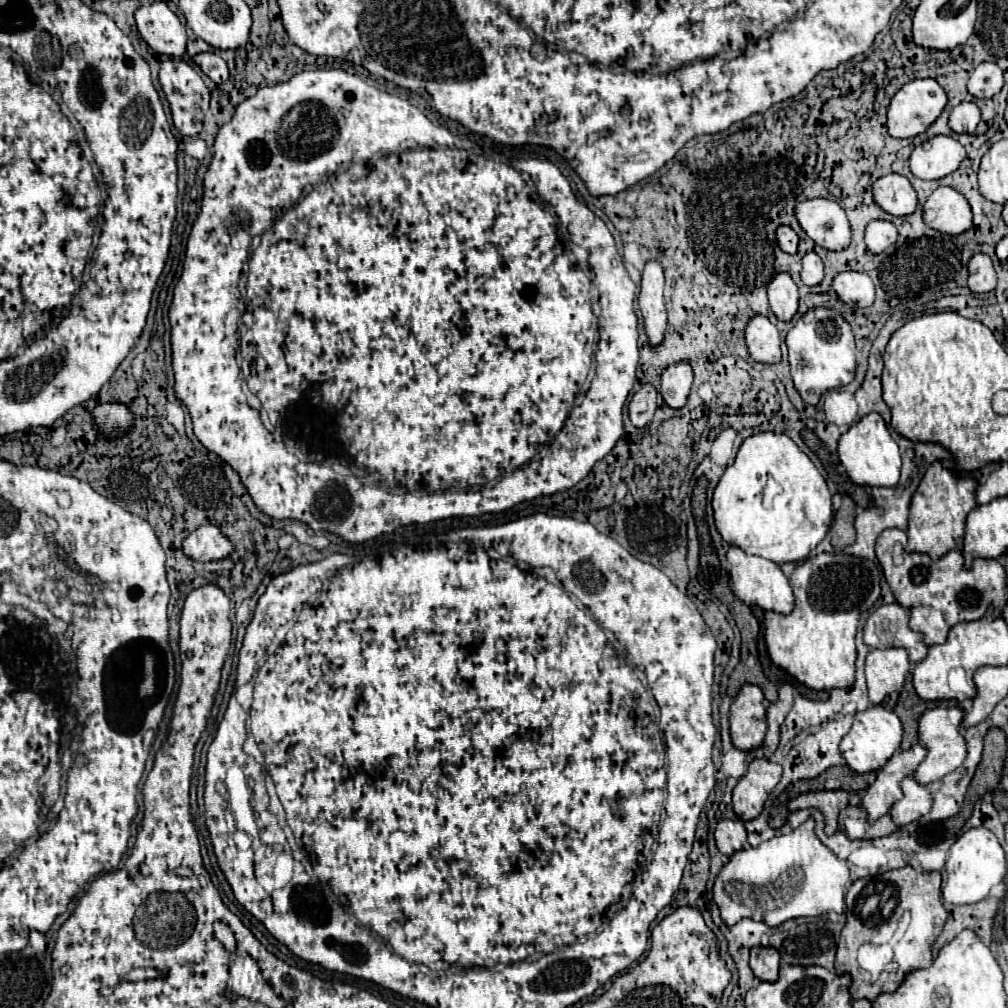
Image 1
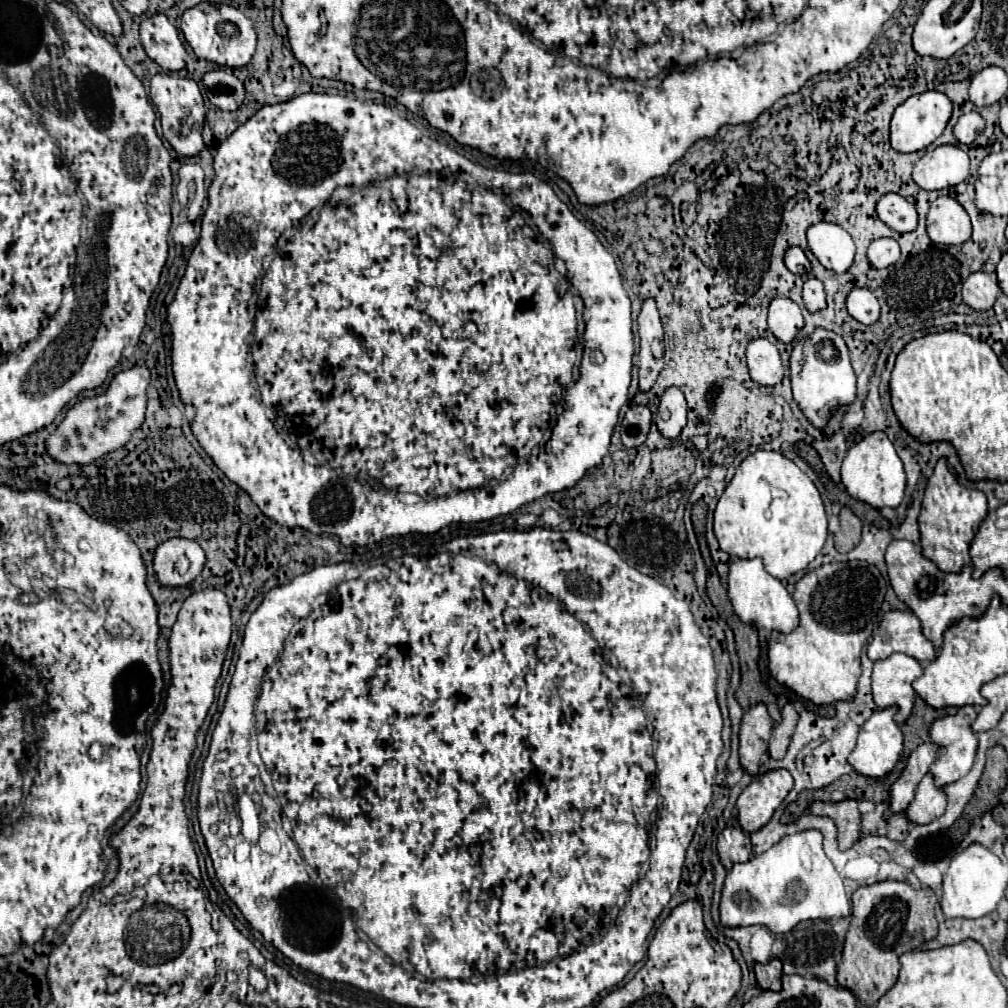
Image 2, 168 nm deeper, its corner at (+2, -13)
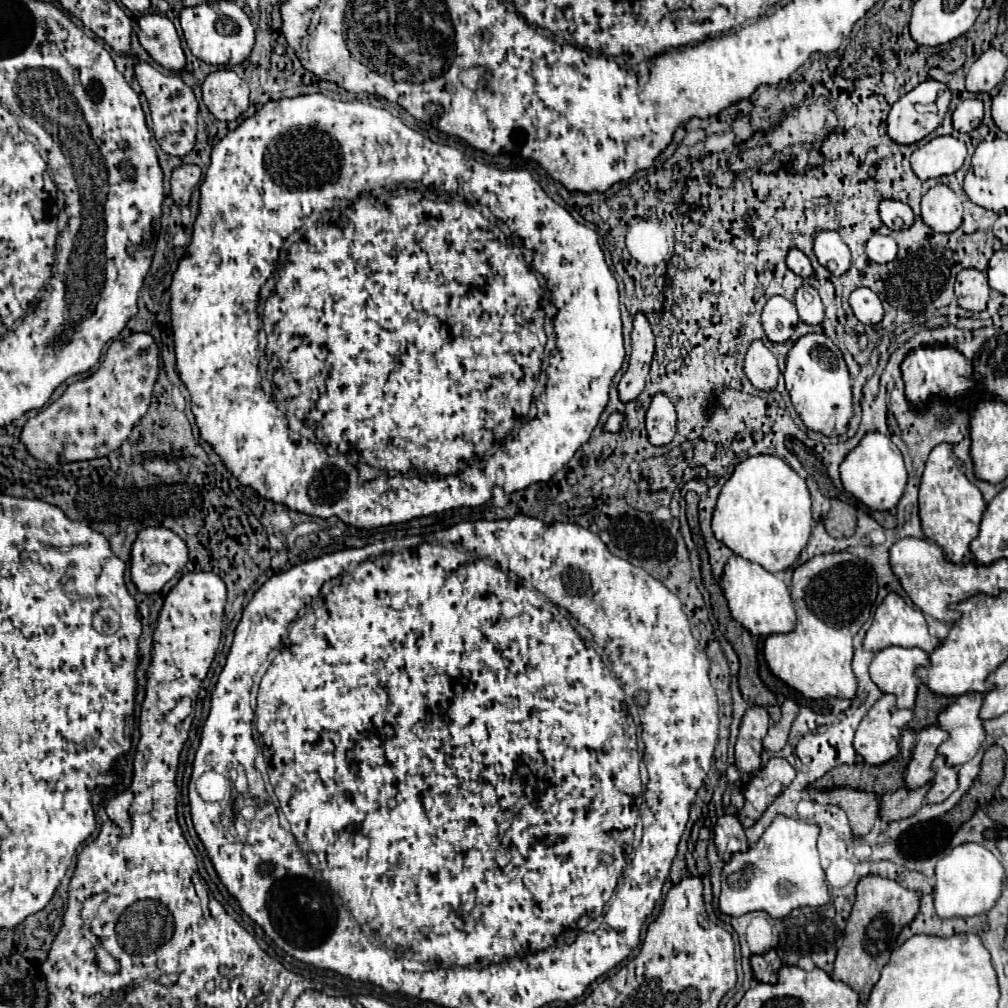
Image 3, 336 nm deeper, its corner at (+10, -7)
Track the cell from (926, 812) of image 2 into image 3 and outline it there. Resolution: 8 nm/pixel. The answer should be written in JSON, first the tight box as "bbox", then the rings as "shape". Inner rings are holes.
{"bbox":[927,756,957,804],"shape":[[[937,756],[933,760],[933,772],[935,772],[935,778],[931,780],[931,788],[927,792],[929,804],[947,800],[953,794],[953,790],[957,788],[957,772],[955,772],[955,768],[945,766],[945,758]]]}

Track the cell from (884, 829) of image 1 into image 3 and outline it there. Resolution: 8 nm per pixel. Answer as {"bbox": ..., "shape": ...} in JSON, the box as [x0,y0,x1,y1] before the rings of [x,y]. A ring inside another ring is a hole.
{"bbox":[879,784,929,822],"shape":[[[925,784],[913,792],[907,788],[899,788],[897,792],[883,794],[879,818],[885,822],[893,822],[893,820],[903,820],[903,818],[913,816],[925,804],[927,790],[929,790],[929,784]]]}

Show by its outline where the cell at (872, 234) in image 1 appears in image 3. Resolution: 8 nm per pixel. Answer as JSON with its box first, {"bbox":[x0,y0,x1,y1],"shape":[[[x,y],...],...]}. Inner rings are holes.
{"bbox":[865,234,897,264],"shape":[[[873,234],[867,240],[867,248],[865,254],[869,256],[869,260],[877,262],[877,264],[885,264],[891,262],[897,256],[897,242],[891,236],[883,236],[883,234]]]}

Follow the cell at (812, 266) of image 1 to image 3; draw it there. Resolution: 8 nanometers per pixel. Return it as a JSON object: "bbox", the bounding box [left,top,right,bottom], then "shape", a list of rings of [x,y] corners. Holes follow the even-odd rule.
{"bbox":[795,284,823,324],"shape":[[[803,284],[797,288],[795,304],[799,310],[799,316],[807,324],[819,324],[823,320],[823,304],[817,290],[809,284]]]}

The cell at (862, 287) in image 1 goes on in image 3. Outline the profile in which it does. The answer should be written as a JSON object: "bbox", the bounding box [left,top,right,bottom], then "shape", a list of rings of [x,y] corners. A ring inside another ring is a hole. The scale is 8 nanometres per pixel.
{"bbox":[849,288,883,324],"shape":[[[857,288],[849,296],[853,314],[863,324],[879,324],[883,318],[883,306],[879,296],[869,288]]]}

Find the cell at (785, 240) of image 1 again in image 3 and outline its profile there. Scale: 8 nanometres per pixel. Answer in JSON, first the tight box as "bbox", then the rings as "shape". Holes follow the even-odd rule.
{"bbox":[785,248,813,278],"shape":[[[791,248],[791,250],[787,252],[785,262],[787,262],[789,270],[793,270],[797,276],[809,278],[809,274],[813,274],[813,268],[811,268],[809,258],[807,258],[807,256],[805,256],[801,250],[797,250],[797,248]]]}

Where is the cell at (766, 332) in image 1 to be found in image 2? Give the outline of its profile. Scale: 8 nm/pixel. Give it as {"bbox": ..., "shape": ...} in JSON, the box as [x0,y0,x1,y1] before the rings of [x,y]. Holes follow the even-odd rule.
{"bbox":[747,338,783,386],"shape":[[[757,338],[747,346],[747,366],[753,382],[761,386],[775,386],[783,380],[779,352],[767,338]]]}

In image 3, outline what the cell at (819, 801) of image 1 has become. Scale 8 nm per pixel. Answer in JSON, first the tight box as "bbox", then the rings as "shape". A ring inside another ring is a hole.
{"bbox":[811,788,879,836],"shape":[[[835,788],[827,792],[813,790],[811,800],[815,800],[817,804],[839,806],[849,818],[853,836],[865,836],[879,816],[877,796],[861,790],[847,790],[847,788]]]}

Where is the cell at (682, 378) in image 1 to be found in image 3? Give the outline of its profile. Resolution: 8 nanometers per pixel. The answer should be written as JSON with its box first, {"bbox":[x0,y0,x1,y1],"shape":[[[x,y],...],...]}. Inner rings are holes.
{"bbox":[647,394,675,446],"shape":[[[655,394],[647,410],[649,442],[655,446],[669,444],[675,436],[675,406],[665,394]]]}

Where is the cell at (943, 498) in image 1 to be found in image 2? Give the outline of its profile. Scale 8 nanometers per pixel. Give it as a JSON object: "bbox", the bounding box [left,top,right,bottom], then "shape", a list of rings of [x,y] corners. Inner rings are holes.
{"bbox":[919,458,987,572],"shape":[[[941,458],[935,466],[933,476],[927,482],[925,498],[919,514],[921,546],[923,554],[933,560],[941,572],[961,572],[965,564],[971,562],[969,546],[975,538],[975,530],[987,516],[987,498],[981,490],[965,488],[957,482],[953,472],[947,466],[947,460]]]}

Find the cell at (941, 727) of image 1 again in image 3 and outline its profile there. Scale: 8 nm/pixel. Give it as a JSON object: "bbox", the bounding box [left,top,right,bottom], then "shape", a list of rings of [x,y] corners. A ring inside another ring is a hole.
{"bbox":[937,694,985,768],"shape":[[[963,694],[939,714],[937,726],[945,730],[949,738],[937,748],[937,754],[945,756],[947,766],[957,768],[969,762],[983,742],[985,730],[979,720],[981,702],[983,694]]]}

